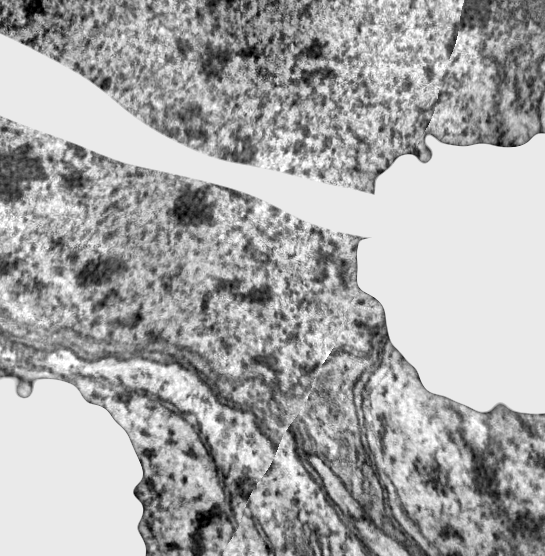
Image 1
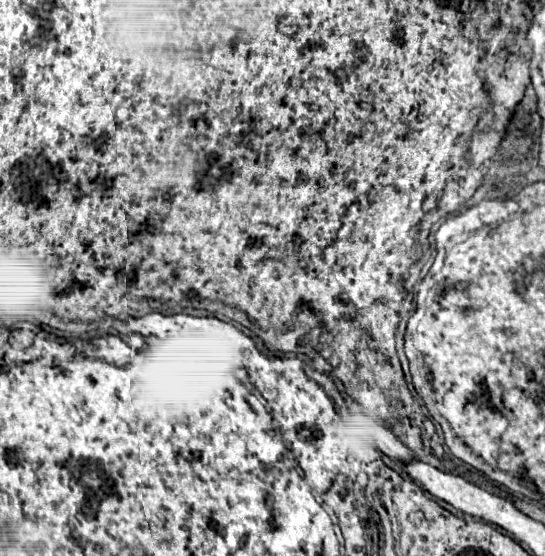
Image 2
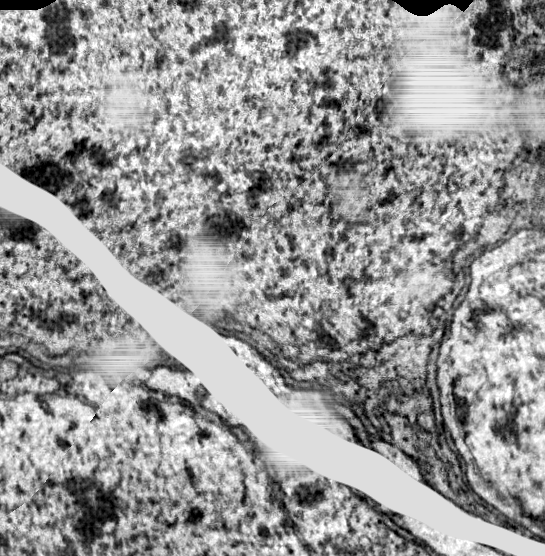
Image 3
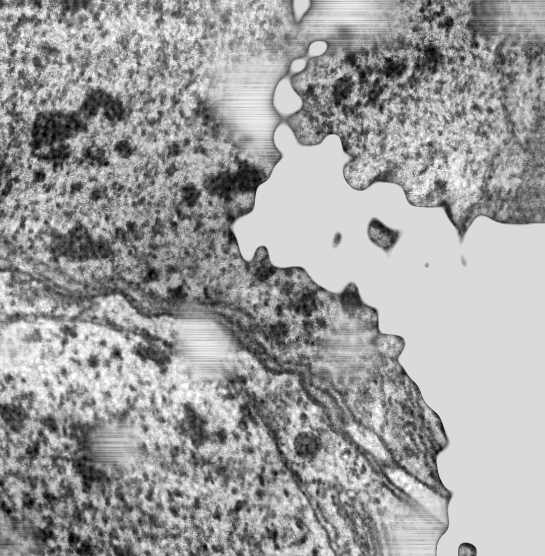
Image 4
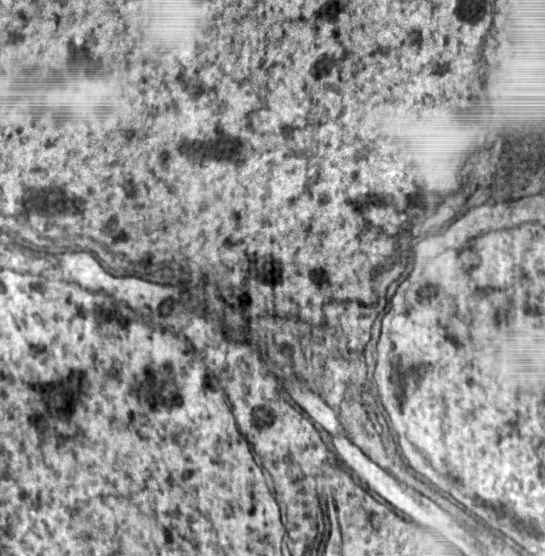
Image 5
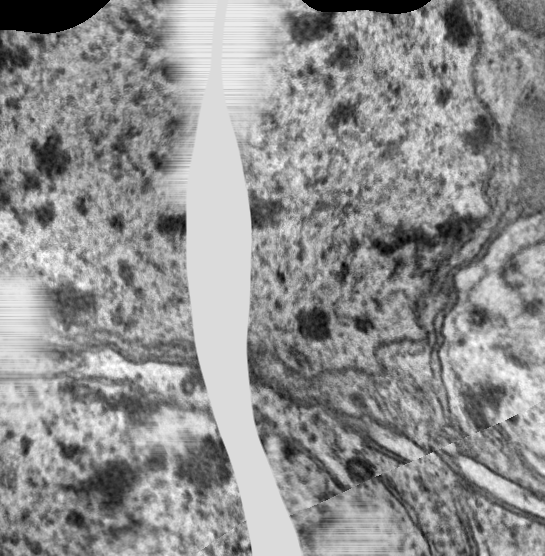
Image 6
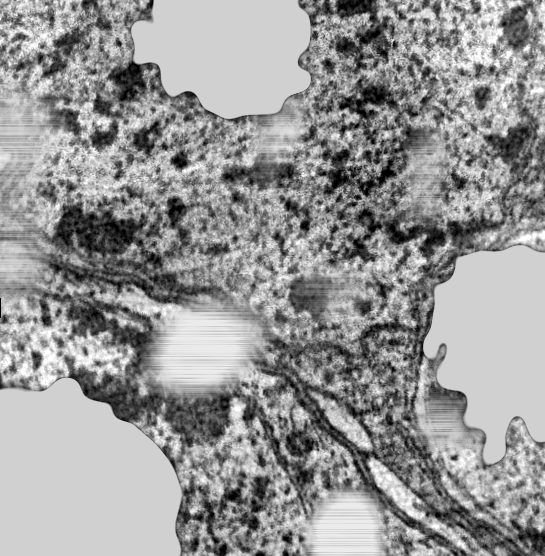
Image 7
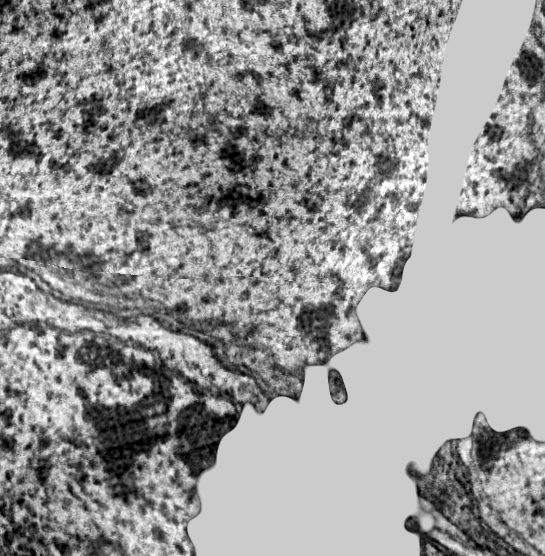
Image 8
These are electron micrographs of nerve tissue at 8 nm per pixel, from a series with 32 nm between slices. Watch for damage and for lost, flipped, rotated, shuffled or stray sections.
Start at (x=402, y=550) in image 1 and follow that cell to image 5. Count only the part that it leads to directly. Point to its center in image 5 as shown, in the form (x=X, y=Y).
(x=417, y=507)

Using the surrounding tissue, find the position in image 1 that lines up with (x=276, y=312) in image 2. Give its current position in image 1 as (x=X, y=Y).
(x=234, y=362)

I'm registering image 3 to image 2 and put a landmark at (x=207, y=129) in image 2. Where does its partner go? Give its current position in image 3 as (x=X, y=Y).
(x=218, y=181)

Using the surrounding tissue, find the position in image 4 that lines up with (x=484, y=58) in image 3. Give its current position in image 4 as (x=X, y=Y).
(x=478, y=43)

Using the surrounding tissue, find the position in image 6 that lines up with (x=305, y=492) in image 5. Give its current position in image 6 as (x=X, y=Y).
(x=447, y=518)

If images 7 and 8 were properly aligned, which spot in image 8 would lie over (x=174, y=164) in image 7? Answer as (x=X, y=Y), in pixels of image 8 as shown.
(x=134, y=191)

